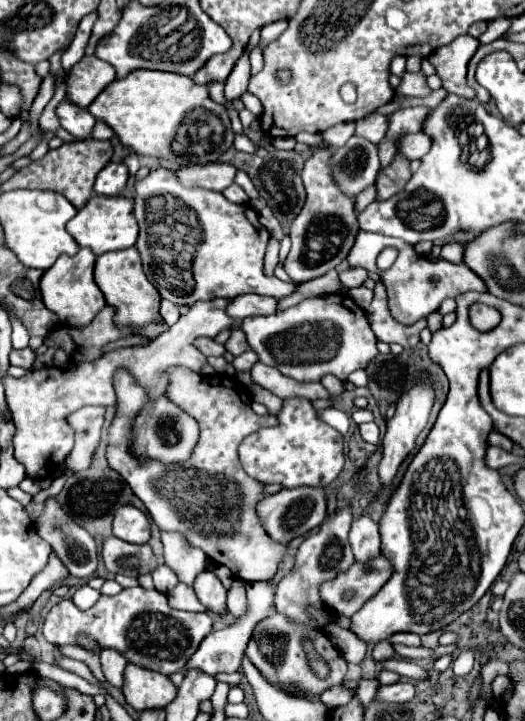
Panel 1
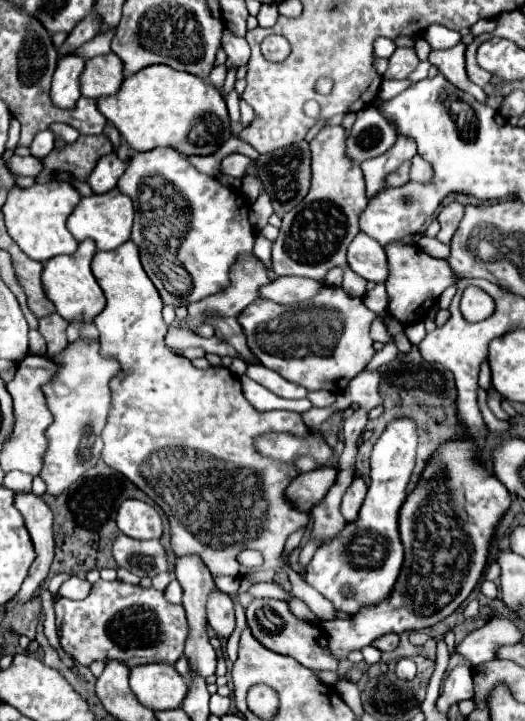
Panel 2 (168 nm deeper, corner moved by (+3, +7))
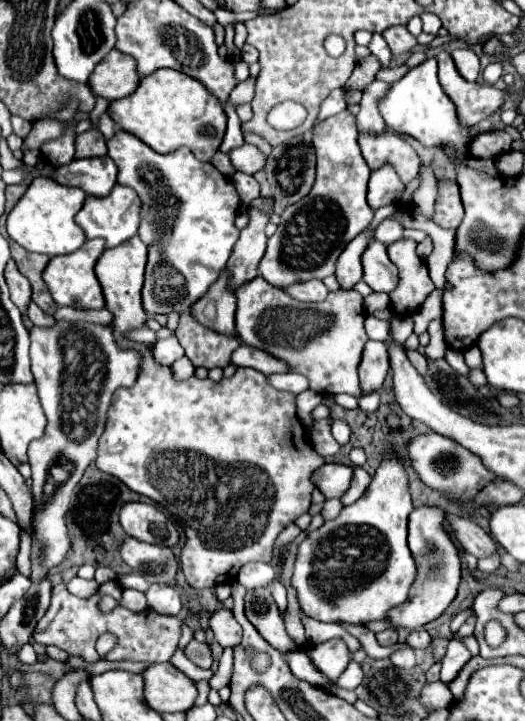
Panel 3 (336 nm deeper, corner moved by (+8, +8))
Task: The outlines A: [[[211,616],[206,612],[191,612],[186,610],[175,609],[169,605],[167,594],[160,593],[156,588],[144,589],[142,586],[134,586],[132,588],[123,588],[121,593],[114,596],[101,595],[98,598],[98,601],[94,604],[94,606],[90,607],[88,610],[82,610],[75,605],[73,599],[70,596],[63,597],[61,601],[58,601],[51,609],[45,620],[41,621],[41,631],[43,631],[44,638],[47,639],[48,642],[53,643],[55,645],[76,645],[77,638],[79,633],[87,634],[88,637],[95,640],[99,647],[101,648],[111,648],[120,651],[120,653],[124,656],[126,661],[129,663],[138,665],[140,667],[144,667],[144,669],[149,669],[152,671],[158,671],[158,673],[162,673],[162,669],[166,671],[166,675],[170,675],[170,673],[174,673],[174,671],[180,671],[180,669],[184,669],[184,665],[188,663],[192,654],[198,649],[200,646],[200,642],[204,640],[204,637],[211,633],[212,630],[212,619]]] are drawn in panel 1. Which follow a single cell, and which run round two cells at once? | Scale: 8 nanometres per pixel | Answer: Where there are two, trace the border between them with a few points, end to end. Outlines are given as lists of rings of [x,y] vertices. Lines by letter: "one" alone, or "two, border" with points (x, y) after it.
A: one

